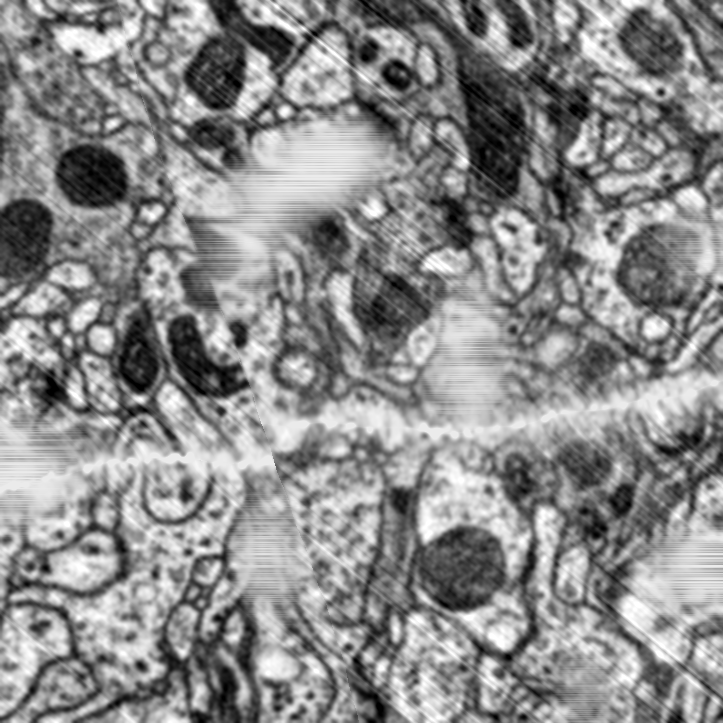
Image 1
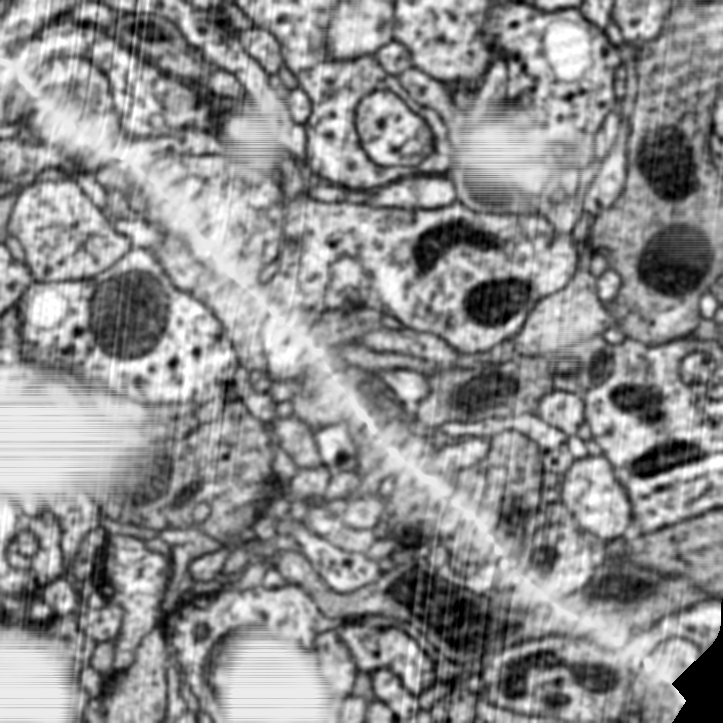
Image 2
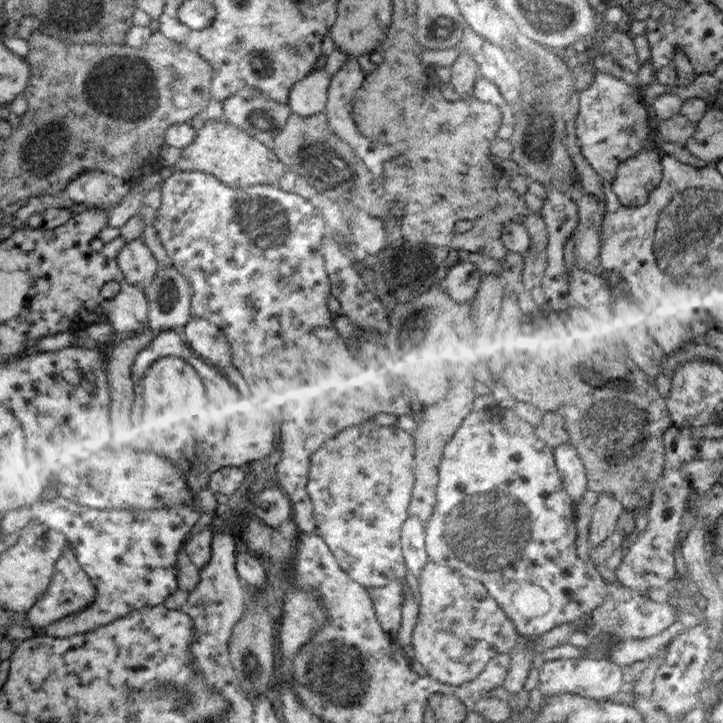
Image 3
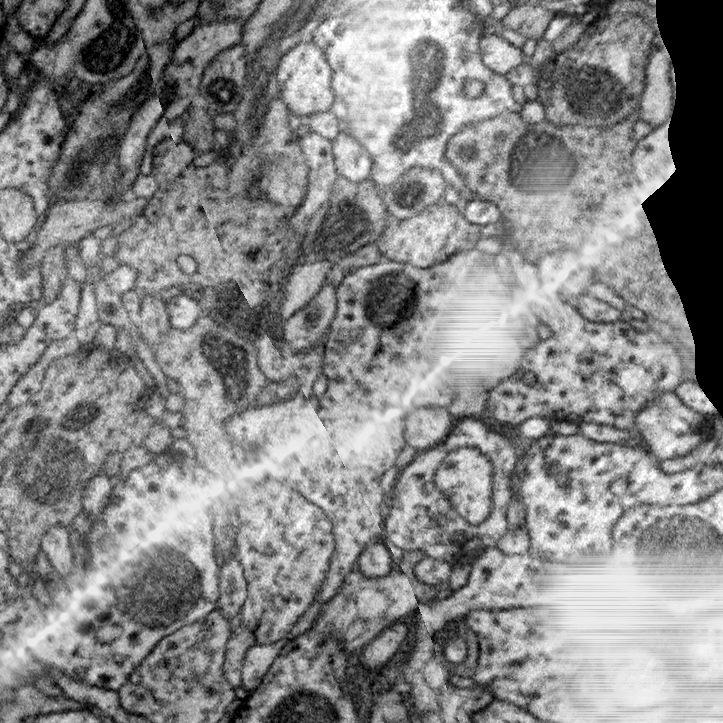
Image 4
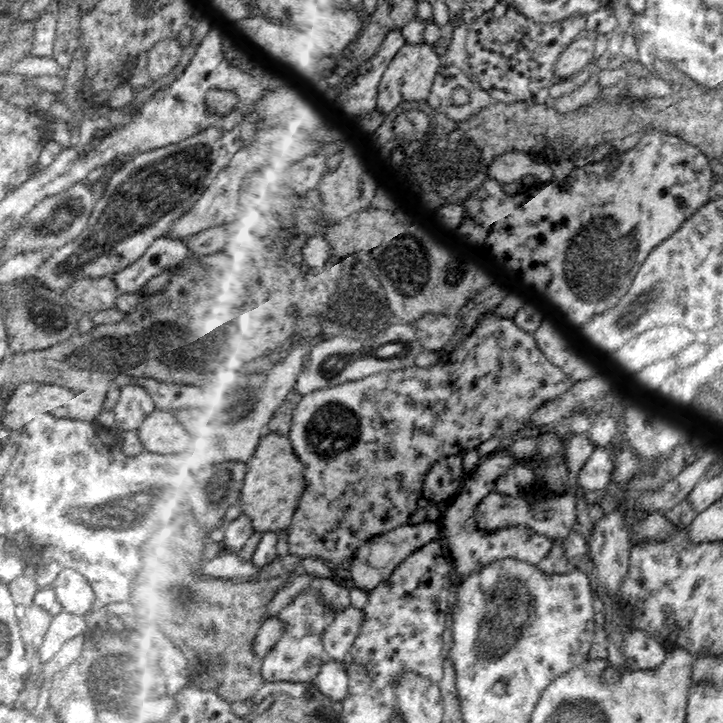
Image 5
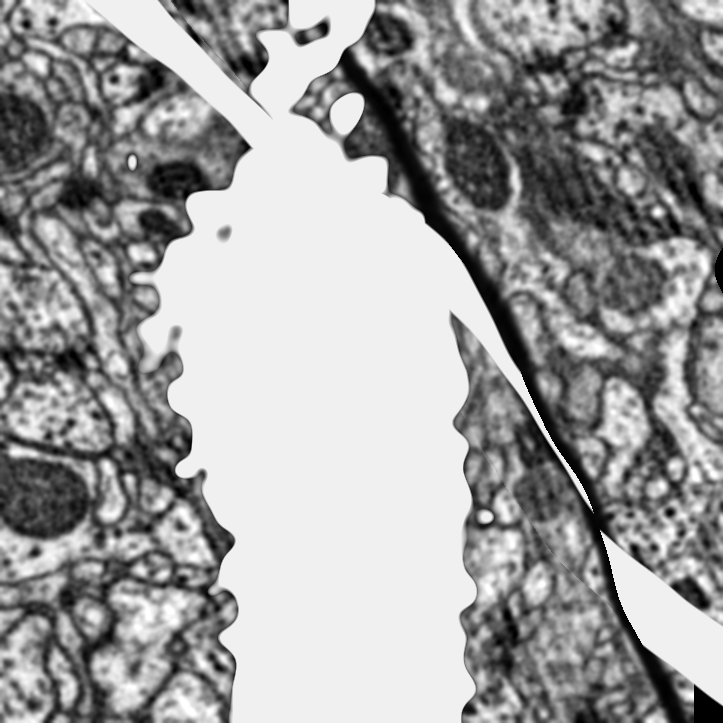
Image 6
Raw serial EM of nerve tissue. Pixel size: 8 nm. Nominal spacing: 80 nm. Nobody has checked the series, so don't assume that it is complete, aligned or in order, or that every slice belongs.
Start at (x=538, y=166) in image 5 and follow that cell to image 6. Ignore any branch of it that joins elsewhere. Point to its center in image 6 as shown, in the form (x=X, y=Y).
(x=538, y=582)

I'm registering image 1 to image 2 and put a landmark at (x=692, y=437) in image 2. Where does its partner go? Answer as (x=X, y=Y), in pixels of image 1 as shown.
(x=215, y=20)

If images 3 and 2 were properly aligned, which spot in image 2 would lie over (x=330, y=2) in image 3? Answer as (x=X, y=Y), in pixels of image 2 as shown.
(x=631, y=483)

